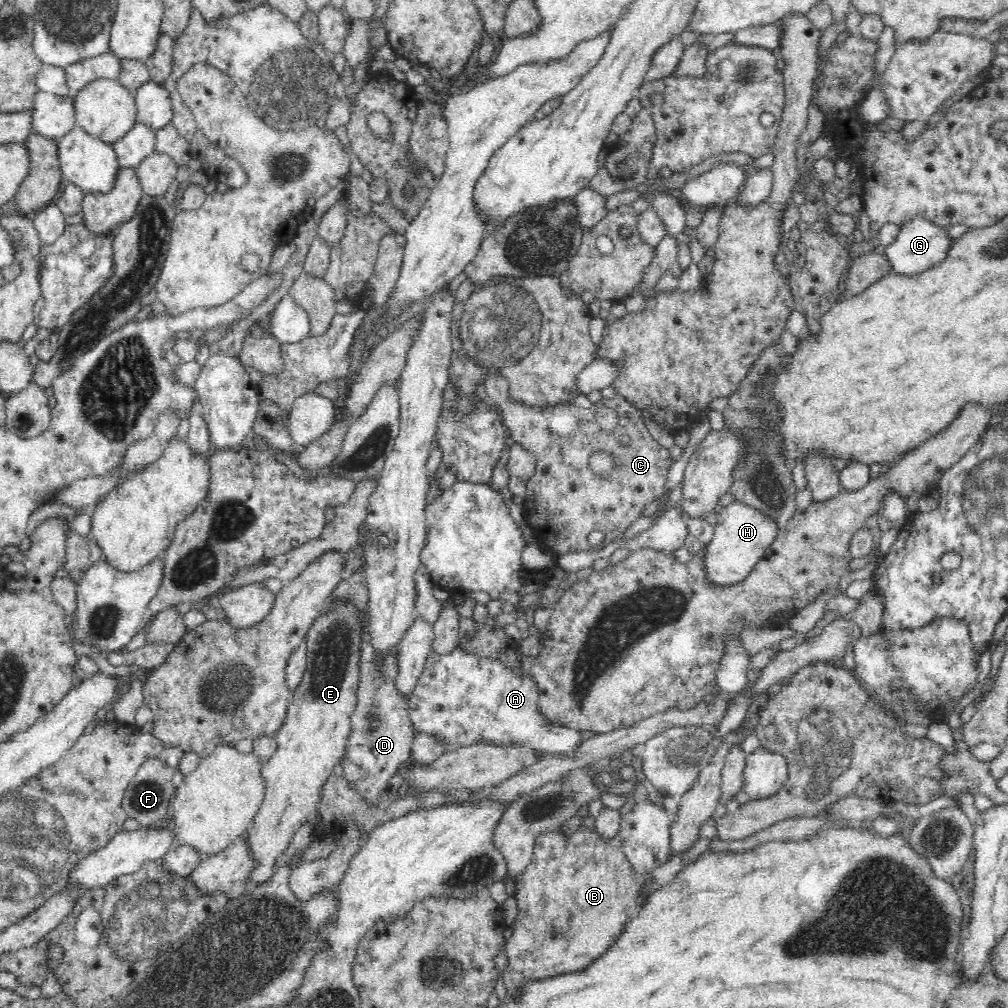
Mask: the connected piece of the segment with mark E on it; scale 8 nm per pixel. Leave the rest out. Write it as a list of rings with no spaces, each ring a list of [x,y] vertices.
[[[340,603],[338,611],[323,612],[309,629],[304,644],[307,649],[307,668],[302,682],[291,692],[287,713],[280,728],[273,735],[276,748],[261,766],[263,799],[247,828],[246,846],[251,860],[255,862],[245,876],[248,886],[255,888],[265,884],[274,876],[278,858],[288,850],[294,834],[302,823],[317,810],[319,790],[323,780],[345,754],[347,738],[351,731],[350,715],[356,704],[358,692],[358,661],[360,617],[349,604]]]

